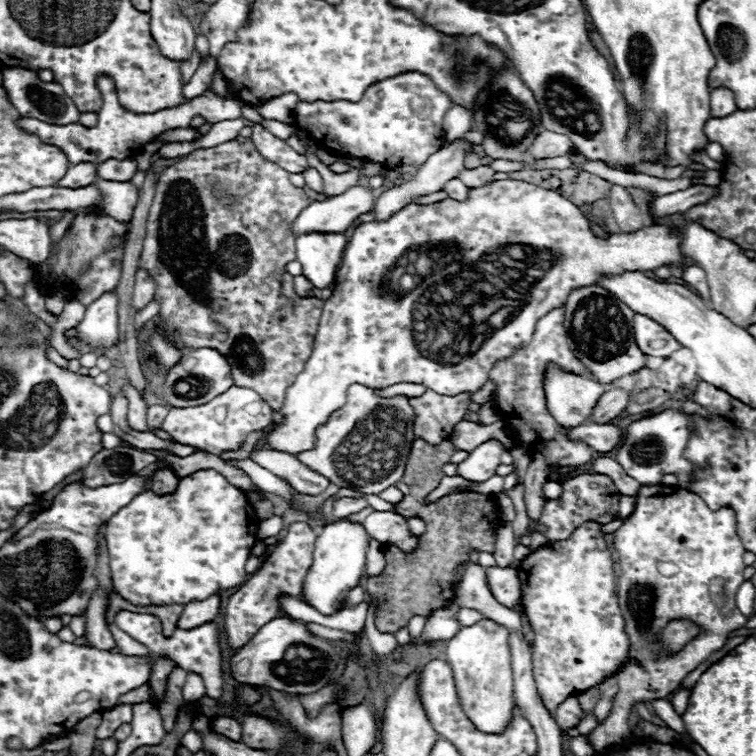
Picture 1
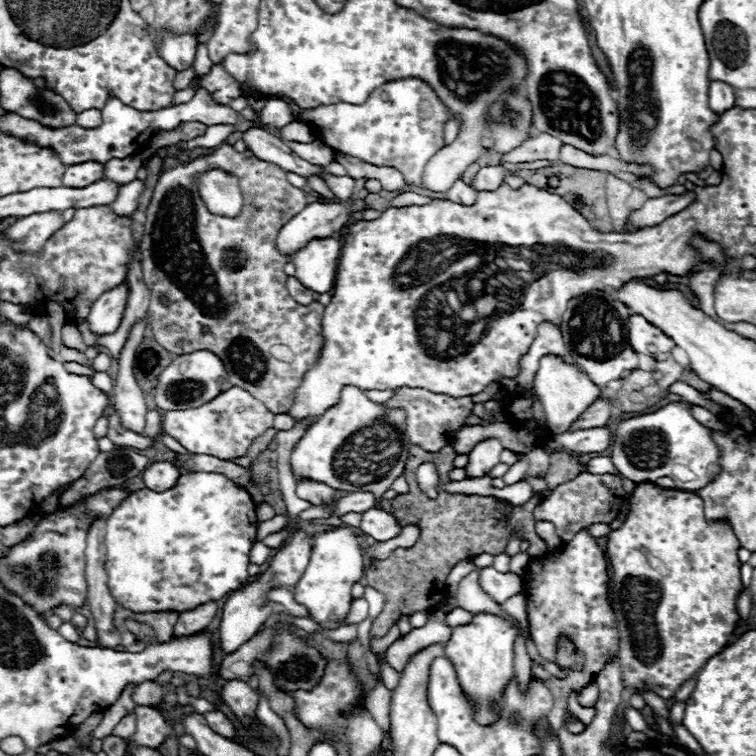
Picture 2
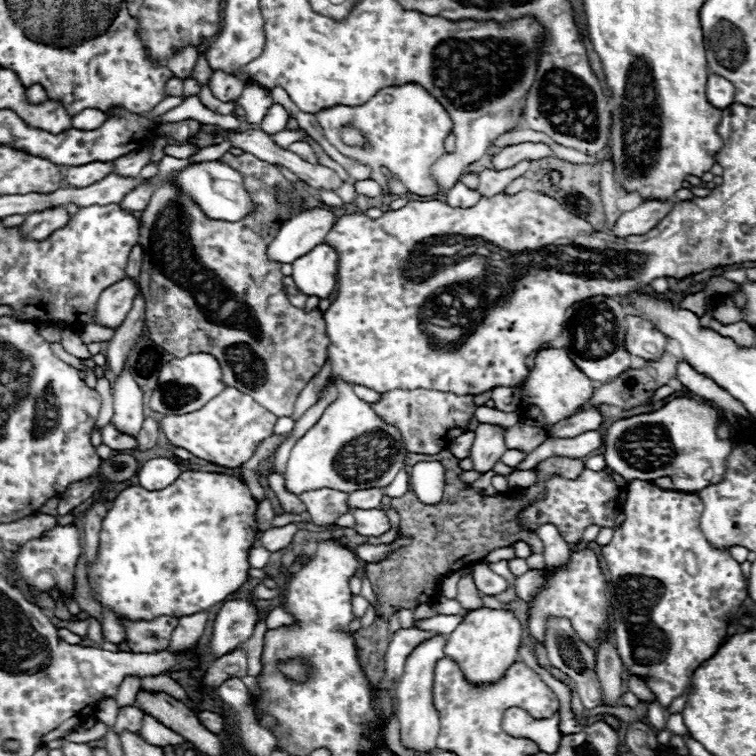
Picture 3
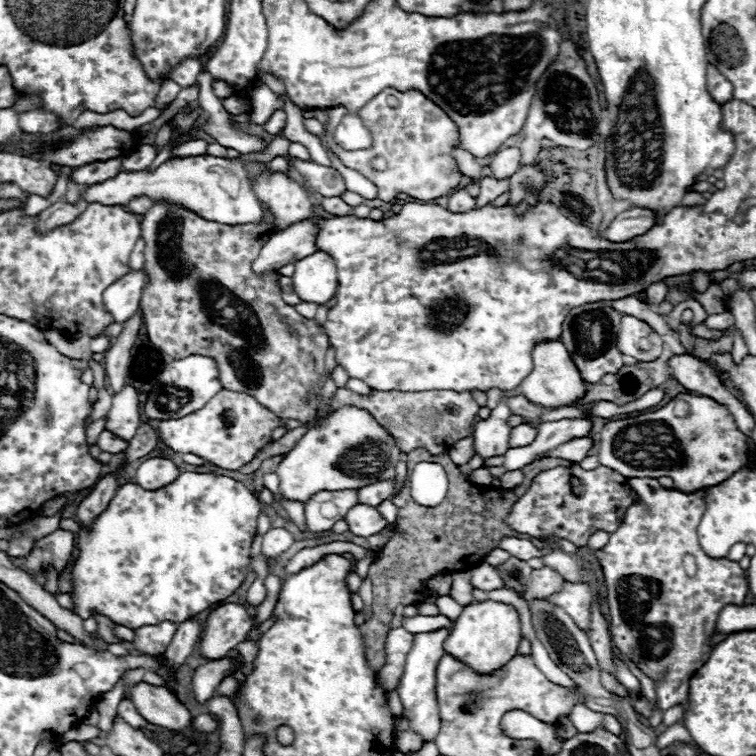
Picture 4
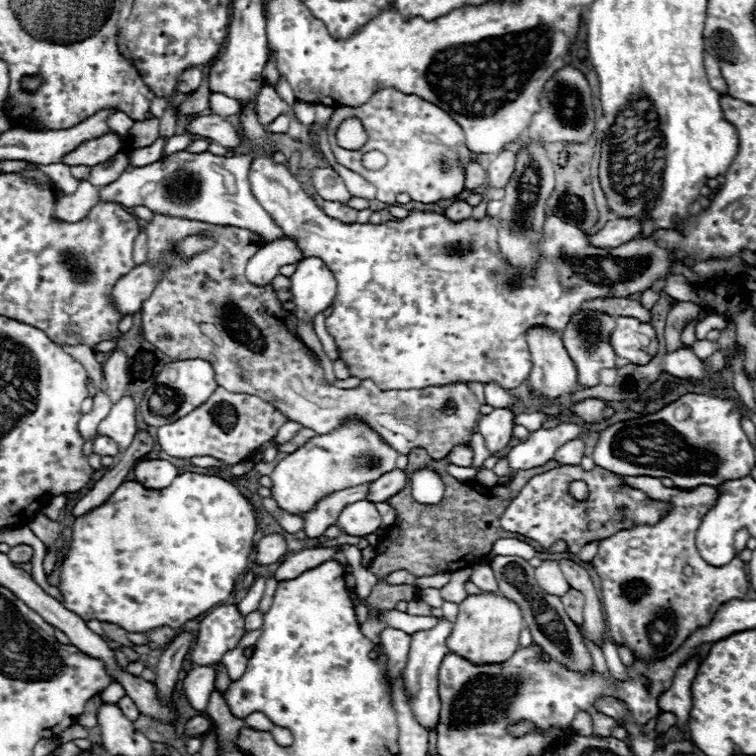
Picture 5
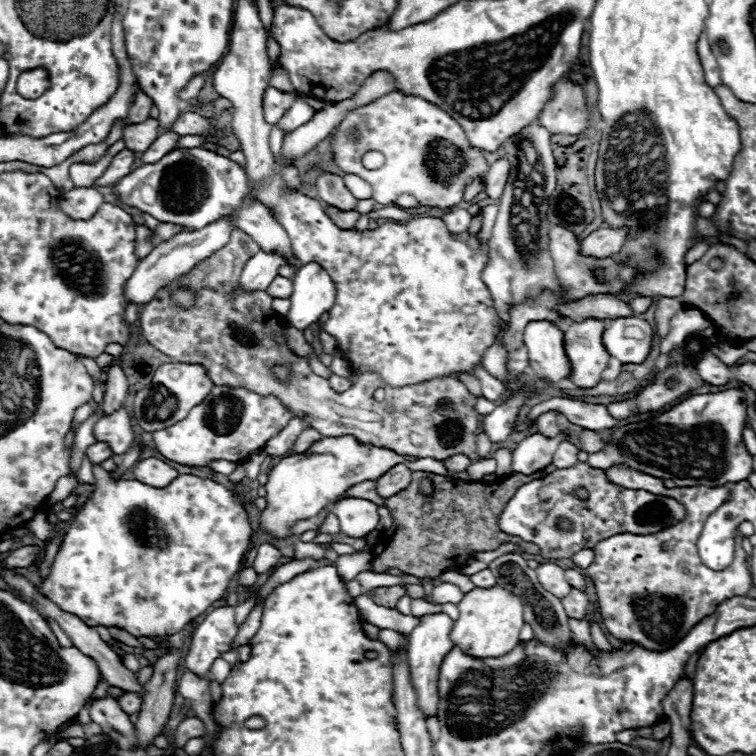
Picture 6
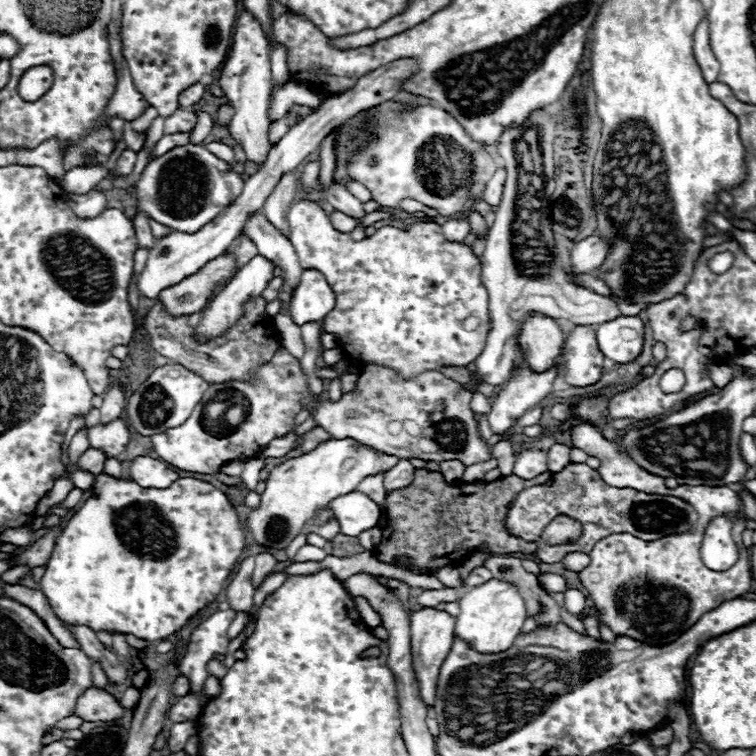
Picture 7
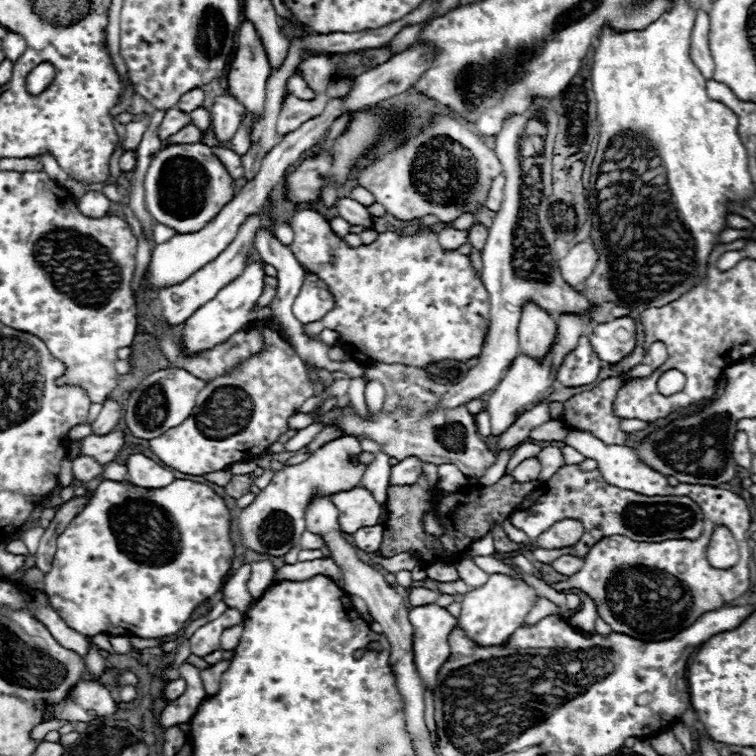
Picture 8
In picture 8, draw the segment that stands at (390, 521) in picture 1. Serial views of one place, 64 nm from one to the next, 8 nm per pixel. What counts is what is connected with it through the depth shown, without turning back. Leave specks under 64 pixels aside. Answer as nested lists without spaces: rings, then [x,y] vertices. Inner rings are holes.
[[[356,486],[346,492],[334,494],[332,502],[338,506],[340,530],[346,534],[354,534],[360,528],[378,524],[380,504],[364,486]]]

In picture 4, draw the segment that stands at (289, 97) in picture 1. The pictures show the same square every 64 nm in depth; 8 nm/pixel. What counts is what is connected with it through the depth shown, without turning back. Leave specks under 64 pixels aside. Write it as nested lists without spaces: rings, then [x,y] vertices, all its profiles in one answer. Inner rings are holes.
[[[278,110],[274,114],[274,118],[270,118],[266,124],[264,124],[264,130],[268,130],[268,133],[277,135],[283,132],[286,126],[286,114],[282,110]]]

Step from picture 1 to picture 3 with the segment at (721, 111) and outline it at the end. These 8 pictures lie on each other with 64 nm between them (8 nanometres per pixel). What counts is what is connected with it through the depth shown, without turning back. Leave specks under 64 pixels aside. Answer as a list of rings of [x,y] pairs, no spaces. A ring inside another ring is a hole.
[[[708,72],[708,86],[706,86],[706,94],[708,94],[708,100],[724,110],[726,106],[730,106],[734,102],[734,86],[732,82],[728,82],[726,78],[714,74],[714,72]]]

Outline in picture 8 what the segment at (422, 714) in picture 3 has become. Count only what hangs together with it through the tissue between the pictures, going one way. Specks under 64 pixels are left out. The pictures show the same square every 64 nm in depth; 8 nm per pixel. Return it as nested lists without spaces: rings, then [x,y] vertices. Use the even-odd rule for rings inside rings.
[[[426,604],[410,610],[414,628],[414,664],[424,686],[434,688],[440,666],[450,656],[448,636],[456,626],[456,618],[438,604]]]

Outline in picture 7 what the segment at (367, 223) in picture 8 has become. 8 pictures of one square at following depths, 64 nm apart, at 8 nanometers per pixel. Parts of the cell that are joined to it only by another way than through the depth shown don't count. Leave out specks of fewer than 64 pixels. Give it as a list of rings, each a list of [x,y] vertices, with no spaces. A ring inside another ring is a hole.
[[[332,184],[330,186],[330,190],[326,192],[326,200],[334,206],[334,210],[338,210],[338,212],[342,212],[342,214],[346,214],[346,216],[350,216],[350,218],[354,218],[358,222],[366,216],[364,208],[362,208],[362,202],[358,198],[354,198],[340,184]]]

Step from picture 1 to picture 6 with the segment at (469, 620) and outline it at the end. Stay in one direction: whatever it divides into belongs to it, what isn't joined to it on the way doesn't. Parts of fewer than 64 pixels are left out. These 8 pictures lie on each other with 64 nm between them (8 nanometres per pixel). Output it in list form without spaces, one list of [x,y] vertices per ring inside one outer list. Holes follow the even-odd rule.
[[[360,594],[354,598],[356,608],[360,610],[360,616],[364,622],[374,624],[378,628],[390,628],[390,630],[400,630],[404,634],[410,634],[414,630],[414,626],[418,624],[416,616],[404,616],[398,610],[392,608],[384,608],[378,606],[370,600],[368,594]]]

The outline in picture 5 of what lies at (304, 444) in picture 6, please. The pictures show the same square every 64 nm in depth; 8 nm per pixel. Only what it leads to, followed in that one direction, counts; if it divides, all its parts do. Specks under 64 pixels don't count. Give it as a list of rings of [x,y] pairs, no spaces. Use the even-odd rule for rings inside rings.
[[[302,428],[290,442],[286,442],[282,448],[280,448],[280,452],[296,452],[300,446],[304,446],[310,438],[314,438],[316,436],[316,432],[314,430],[310,430],[310,428]]]

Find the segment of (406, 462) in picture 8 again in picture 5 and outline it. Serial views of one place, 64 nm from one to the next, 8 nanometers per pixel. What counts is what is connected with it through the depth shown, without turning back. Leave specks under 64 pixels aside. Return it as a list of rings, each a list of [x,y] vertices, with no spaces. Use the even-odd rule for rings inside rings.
[[[392,470],[390,474],[384,474],[382,478],[374,480],[370,484],[370,494],[368,494],[368,500],[370,502],[386,502],[388,498],[392,498],[394,494],[398,494],[404,486],[408,484],[408,476],[404,470]]]

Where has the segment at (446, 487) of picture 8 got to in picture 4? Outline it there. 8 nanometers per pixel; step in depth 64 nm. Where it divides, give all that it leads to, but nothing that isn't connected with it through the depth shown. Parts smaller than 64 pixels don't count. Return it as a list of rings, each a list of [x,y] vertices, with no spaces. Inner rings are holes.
[[[462,438],[462,442],[456,442],[454,446],[450,446],[448,454],[450,454],[450,458],[452,458],[452,462],[456,466],[468,464],[470,458],[472,458],[472,454],[474,454],[472,452],[472,438]]]

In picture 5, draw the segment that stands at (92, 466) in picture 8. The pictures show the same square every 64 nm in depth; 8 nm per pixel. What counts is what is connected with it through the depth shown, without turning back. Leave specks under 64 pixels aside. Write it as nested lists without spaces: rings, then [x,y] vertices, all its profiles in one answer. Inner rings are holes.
[[[98,436],[98,438],[94,440],[94,450],[92,450],[92,452],[98,454],[98,456],[116,456],[116,454],[118,454],[118,446],[116,446],[116,442],[112,442],[110,438]]]

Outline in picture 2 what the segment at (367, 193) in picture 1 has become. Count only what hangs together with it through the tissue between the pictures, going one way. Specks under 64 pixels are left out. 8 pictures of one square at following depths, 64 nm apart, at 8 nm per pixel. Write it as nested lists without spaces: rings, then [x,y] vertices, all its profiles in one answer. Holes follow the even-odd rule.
[[[358,200],[354,206],[350,202],[312,202],[302,212],[298,212],[286,226],[282,226],[276,238],[276,250],[280,254],[292,256],[306,248],[308,242],[328,238],[348,222],[352,210],[364,210],[366,204]]]

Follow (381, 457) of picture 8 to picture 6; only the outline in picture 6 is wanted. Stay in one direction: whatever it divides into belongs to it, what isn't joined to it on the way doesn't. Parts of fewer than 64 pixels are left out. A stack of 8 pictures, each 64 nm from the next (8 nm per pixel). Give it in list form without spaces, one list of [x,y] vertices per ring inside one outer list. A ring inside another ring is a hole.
[[[376,480],[360,482],[358,486],[350,488],[344,496],[358,496],[358,498],[366,498],[366,500],[370,500],[370,502],[378,504],[378,506],[382,506],[382,504],[384,504],[384,498],[380,498],[380,496],[378,496],[378,492],[376,492]]]

